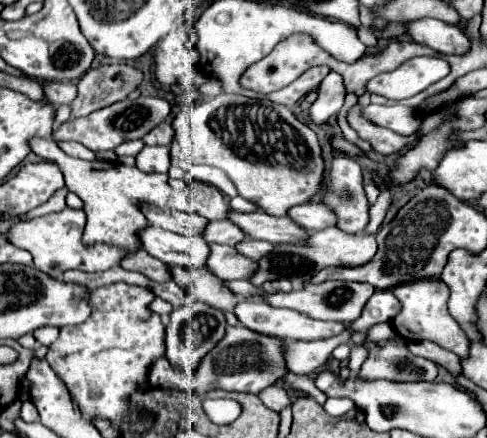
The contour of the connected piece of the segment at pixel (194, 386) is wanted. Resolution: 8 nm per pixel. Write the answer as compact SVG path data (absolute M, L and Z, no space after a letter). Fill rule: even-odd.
M227 326L225 338L201 360L195 376L189 380L181 370L175 370L165 356L161 356L153 366L149 368L147 382L151 386L163 386L163 388L179 388L185 392L193 392L197 396L205 394L207 390L213 388L223 388L223 390L235 390L235 392L249 392L249 394L259 394L267 386L279 382L285 372L285 356L283 356L283 344L285 340L263 336L259 332L251 332L245 326Z

